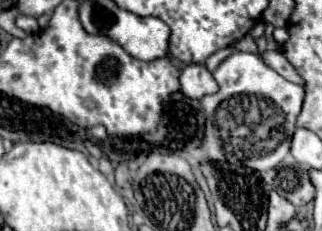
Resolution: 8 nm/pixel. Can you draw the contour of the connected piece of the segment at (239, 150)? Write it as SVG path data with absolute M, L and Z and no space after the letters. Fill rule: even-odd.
M234 52L230 54L216 70L214 78L220 84L216 94L204 96L202 106L206 114L206 136L204 150L212 160L220 160L222 154L234 154L234 158L254 170L270 170L282 162L282 158L290 152L290 140L296 130L296 118L302 110L304 88L288 82L276 70L272 70L258 54L250 52Z

